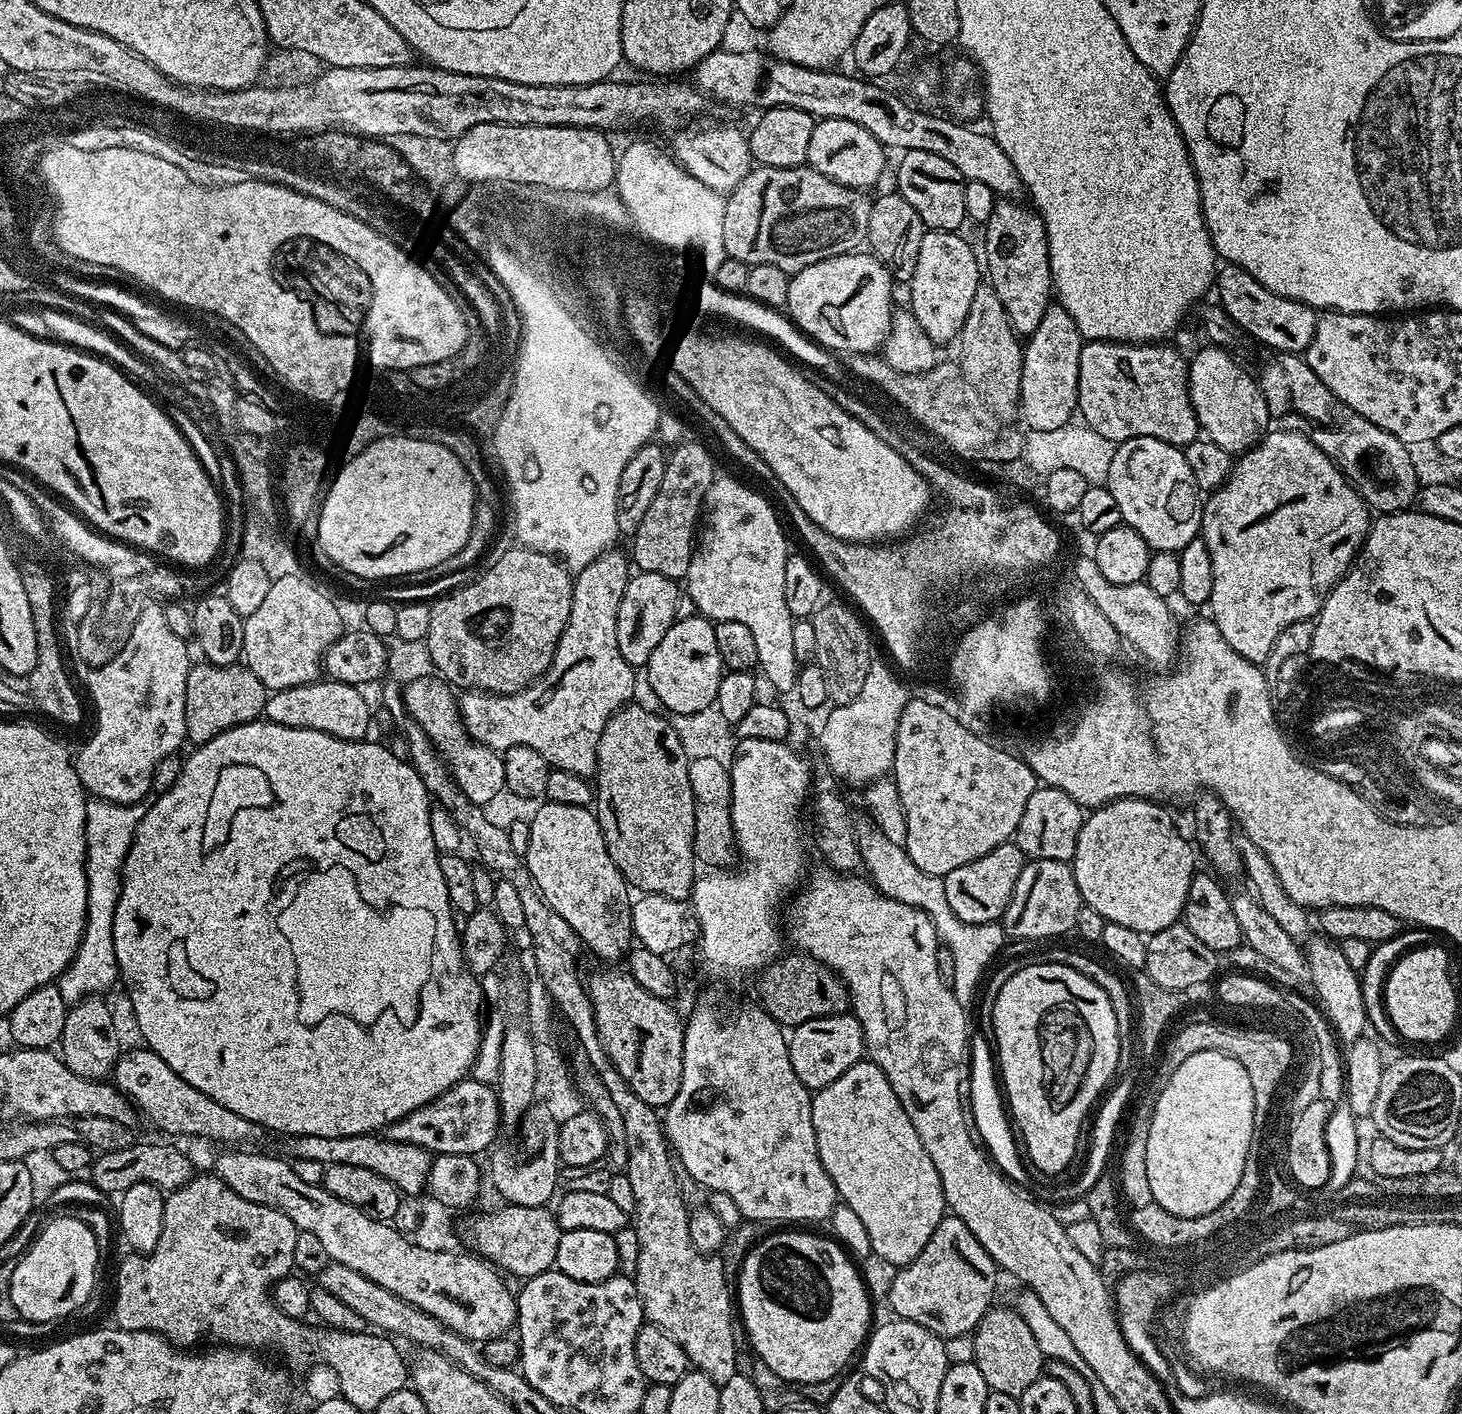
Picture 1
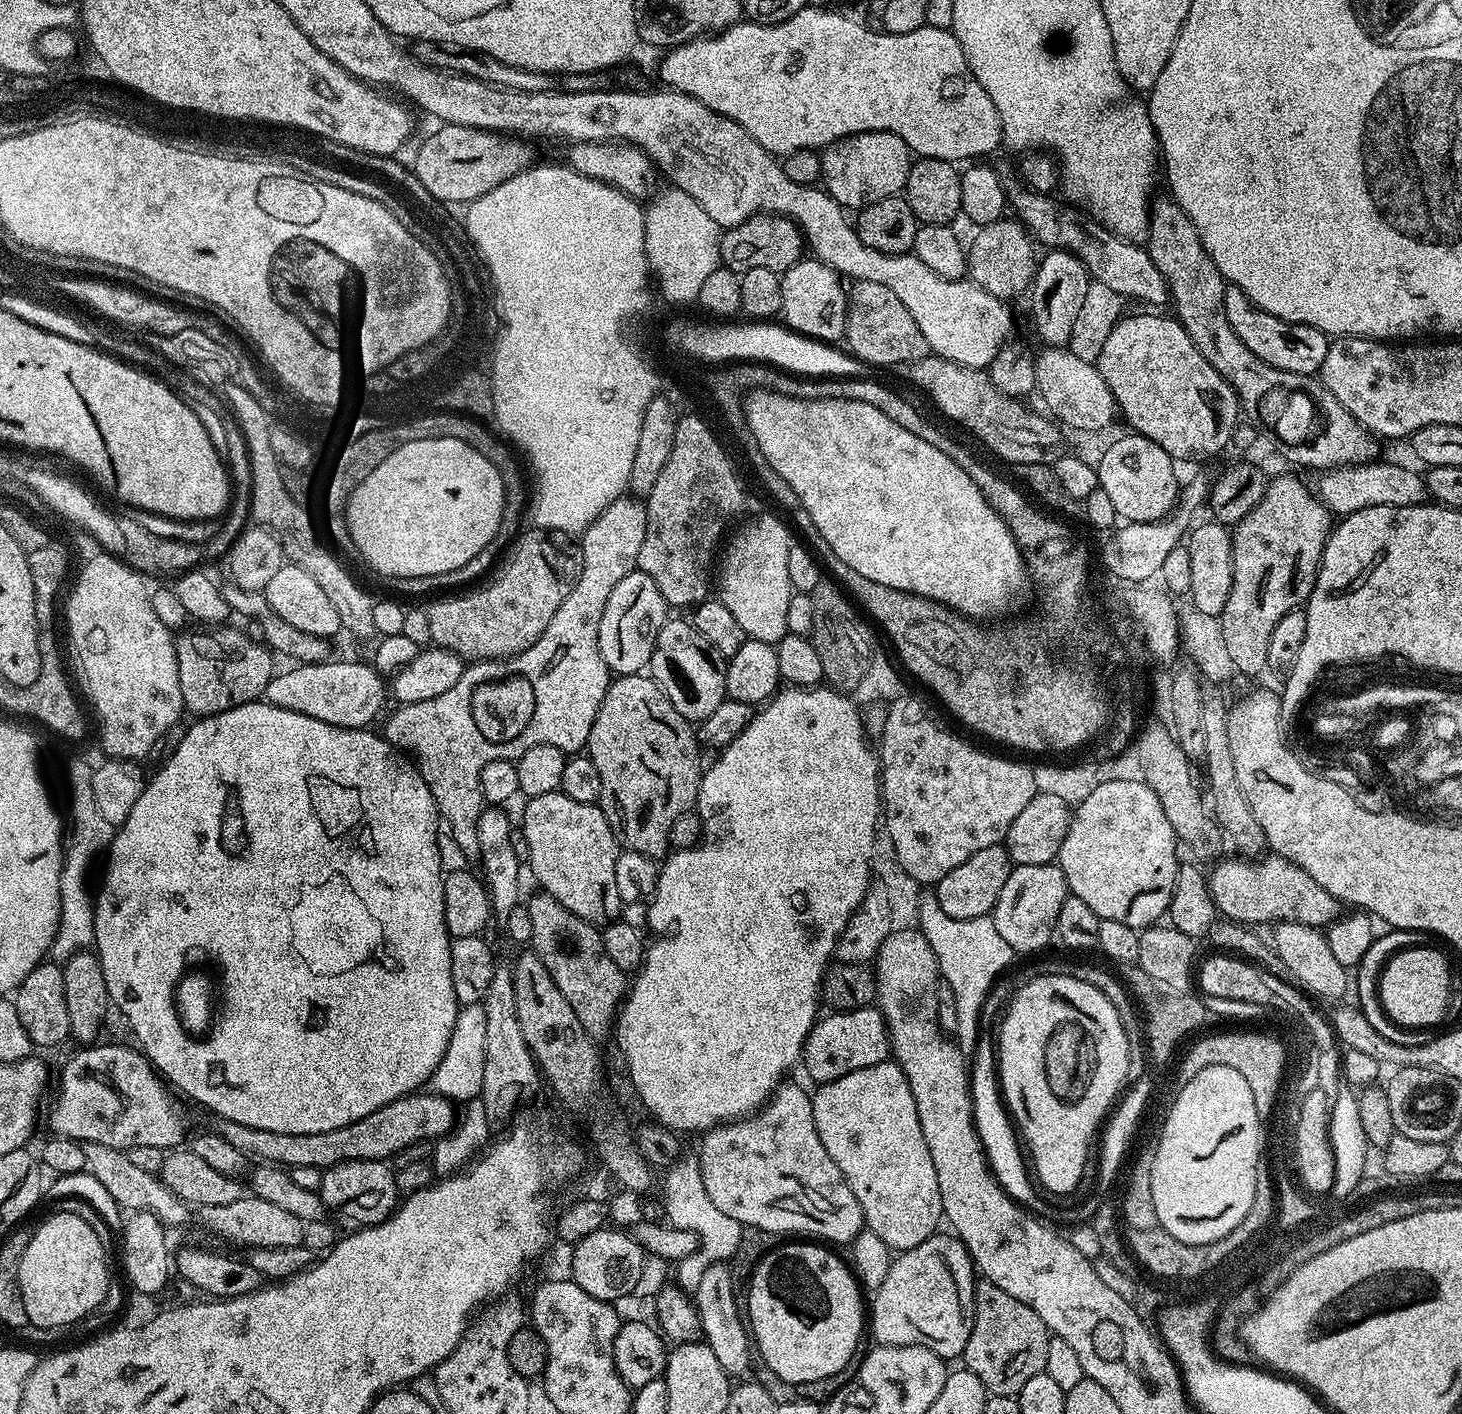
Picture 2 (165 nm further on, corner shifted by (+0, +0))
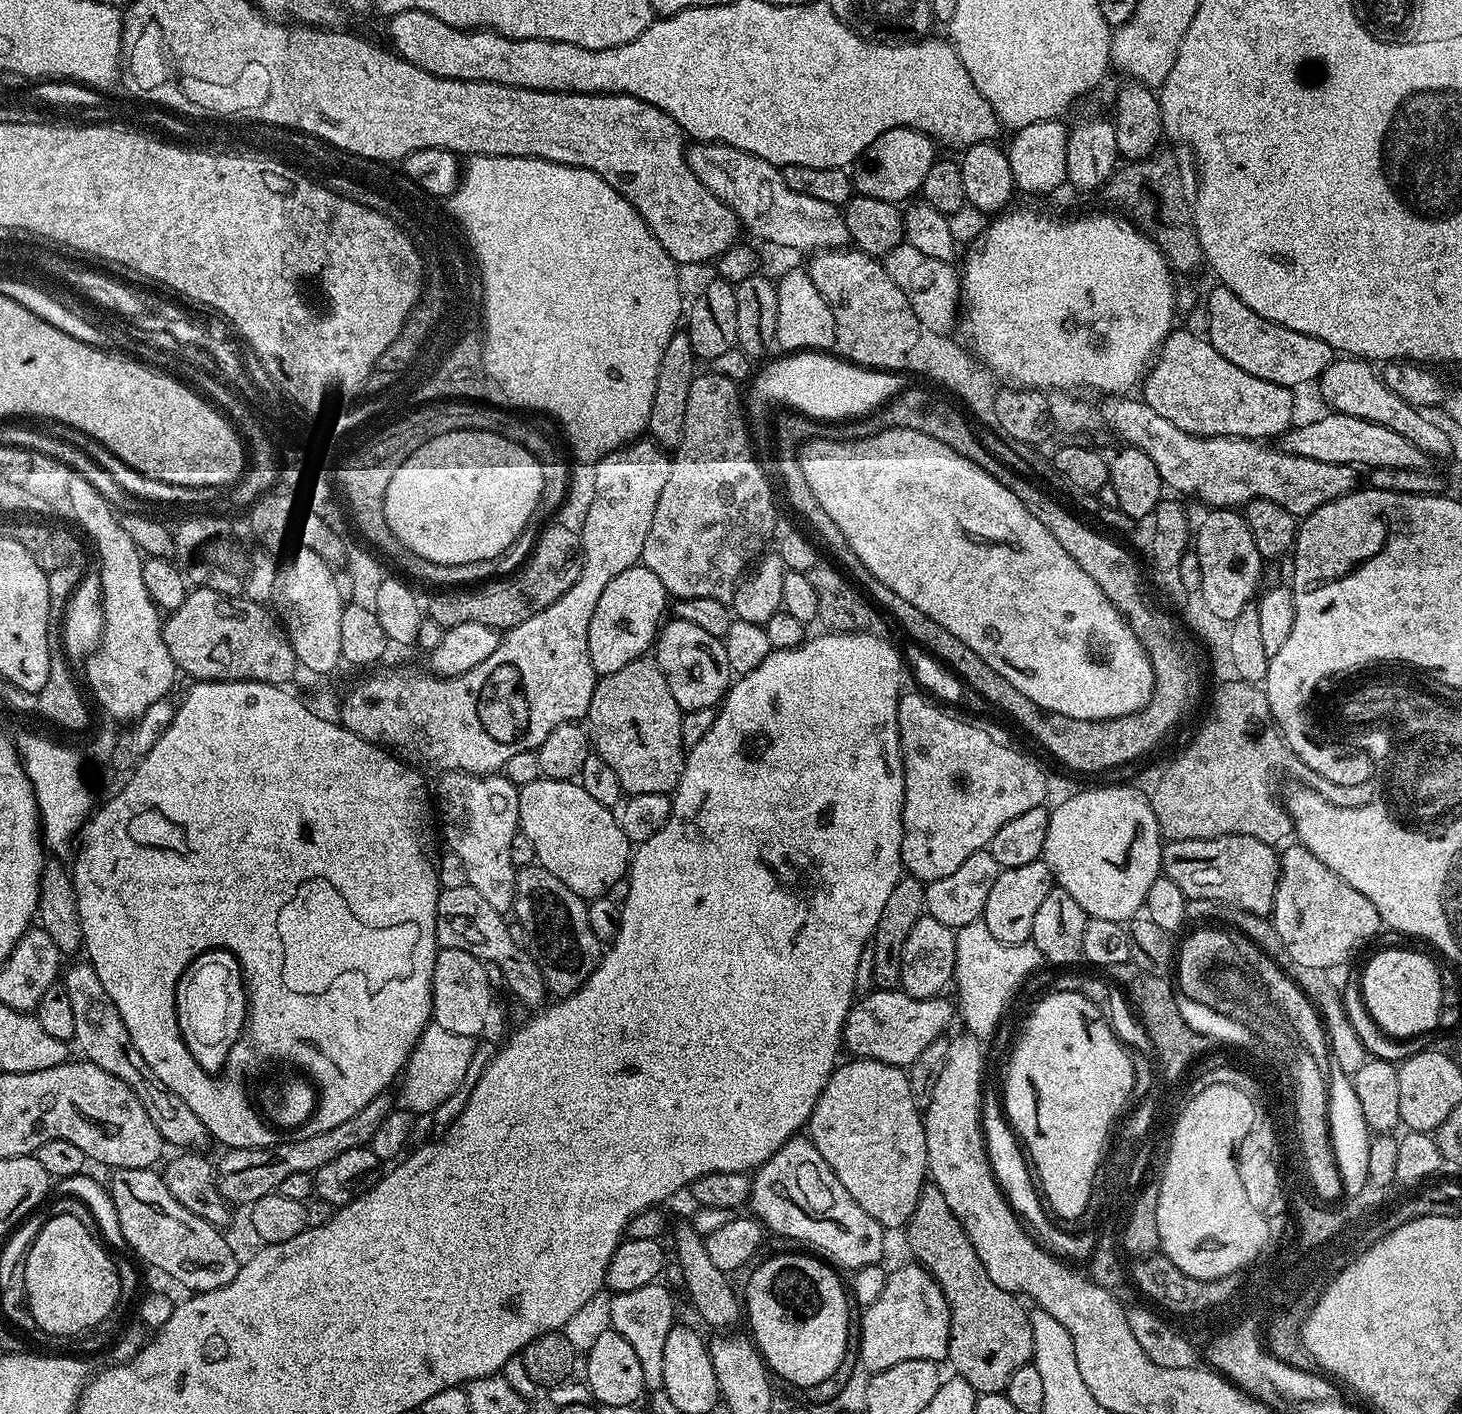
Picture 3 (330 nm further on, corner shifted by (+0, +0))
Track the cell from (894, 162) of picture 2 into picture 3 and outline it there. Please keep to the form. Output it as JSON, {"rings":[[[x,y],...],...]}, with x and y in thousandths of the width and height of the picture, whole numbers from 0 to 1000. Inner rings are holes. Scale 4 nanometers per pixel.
{"rings":[[[624,91],[606,92],[591,107],[591,110],[588,111],[584,119],[585,135],[590,139],[603,140],[606,143],[615,145],[616,141],[620,142],[629,136],[636,117],[642,112],[640,107],[642,105],[639,100],[628,92]]]}

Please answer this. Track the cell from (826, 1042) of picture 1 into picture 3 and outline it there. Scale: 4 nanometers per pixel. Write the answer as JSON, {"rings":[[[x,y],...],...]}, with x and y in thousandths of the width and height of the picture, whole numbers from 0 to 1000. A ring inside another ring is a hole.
{"rings":[[[597,700],[586,707],[577,723],[576,738],[583,743],[583,748],[590,750],[606,751],[612,755],[621,757],[628,745],[645,731],[653,721],[653,710],[650,707],[640,706],[629,707],[616,700]]]}

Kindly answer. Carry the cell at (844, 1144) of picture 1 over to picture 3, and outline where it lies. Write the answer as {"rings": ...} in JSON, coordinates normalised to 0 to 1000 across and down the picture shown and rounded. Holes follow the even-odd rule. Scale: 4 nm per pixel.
{"rings":[[[600,750],[581,750],[569,757],[551,801],[573,836],[579,839],[579,844],[605,870],[618,869],[624,862],[635,832],[631,786],[627,784],[628,778],[624,774],[619,756]]]}

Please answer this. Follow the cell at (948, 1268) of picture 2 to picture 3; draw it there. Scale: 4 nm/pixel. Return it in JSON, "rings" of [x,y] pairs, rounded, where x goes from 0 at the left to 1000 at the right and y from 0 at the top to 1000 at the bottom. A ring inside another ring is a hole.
{"rings":[[[629,893],[618,894],[607,900],[606,909],[601,921],[590,926],[588,963],[590,970],[598,972],[623,962],[648,963],[651,927],[644,915],[642,907]]]}

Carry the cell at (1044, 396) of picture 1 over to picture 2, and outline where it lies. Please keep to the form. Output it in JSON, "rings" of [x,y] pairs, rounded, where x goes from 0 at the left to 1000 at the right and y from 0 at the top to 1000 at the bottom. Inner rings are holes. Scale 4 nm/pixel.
{"rings":[[[717,177],[708,187],[709,196],[706,198],[706,229],[717,245],[728,245],[731,243],[735,233],[737,219],[746,203],[743,188],[734,178]]]}

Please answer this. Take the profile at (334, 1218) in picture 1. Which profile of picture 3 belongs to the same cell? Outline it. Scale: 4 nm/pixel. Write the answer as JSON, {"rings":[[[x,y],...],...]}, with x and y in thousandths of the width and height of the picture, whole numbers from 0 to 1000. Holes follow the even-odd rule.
{"rings":[[[60,680],[49,682],[43,685],[42,695],[44,699],[48,703],[48,711],[51,711],[51,731],[49,736],[55,740],[54,746],[60,750],[64,754],[70,754],[73,760],[78,760],[97,779],[100,788],[103,788],[103,793],[108,796],[108,802],[111,802],[114,810],[123,810],[120,812],[138,812],[142,808],[142,803],[135,793],[135,788],[119,774],[109,764],[108,760],[100,754],[100,748],[94,745],[94,740],[89,735],[86,728],[86,723],[83,723],[83,717],[81,717],[81,711],[75,709],[75,703],[73,703],[73,697],[67,692],[64,683]]]}

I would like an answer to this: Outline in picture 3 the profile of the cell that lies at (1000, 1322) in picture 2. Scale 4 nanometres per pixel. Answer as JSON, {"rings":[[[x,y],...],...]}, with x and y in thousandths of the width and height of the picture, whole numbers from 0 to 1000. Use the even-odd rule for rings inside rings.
{"rings":[[[640,839],[633,839],[632,844],[629,845],[624,862],[620,866],[620,871],[621,880],[627,888],[624,889],[642,907],[644,915],[651,927],[648,960],[648,964],[651,965],[650,970],[663,977],[663,980],[666,980],[669,986],[687,984],[694,970],[699,969],[699,966],[706,962],[707,943],[704,926],[700,926],[693,914],[685,912],[685,909],[681,908],[677,905],[677,901],[674,901],[674,895],[672,895],[672,890],[669,890],[669,884],[666,884],[658,864],[654,861],[653,856],[647,853],[647,847],[644,847]]]}

